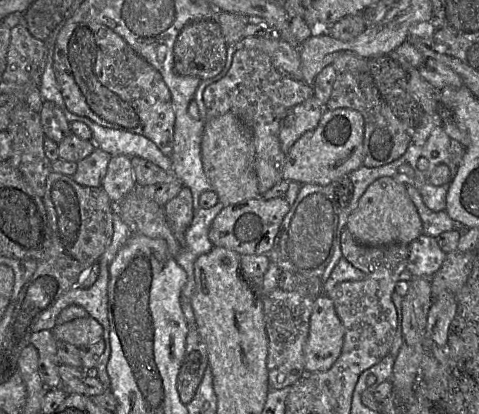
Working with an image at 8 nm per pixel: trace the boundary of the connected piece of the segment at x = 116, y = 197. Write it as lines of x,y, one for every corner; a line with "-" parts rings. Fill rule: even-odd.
114,155
108,163
101,187
111,201
120,202
136,186
130,158
125,155

